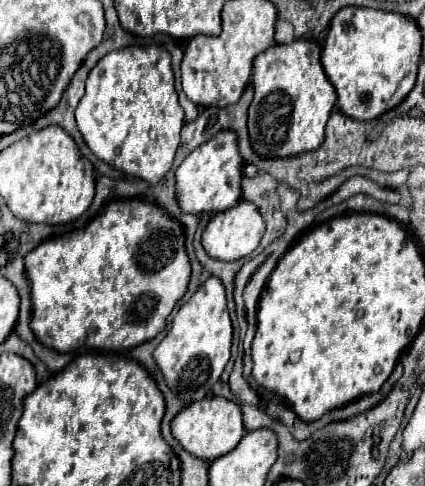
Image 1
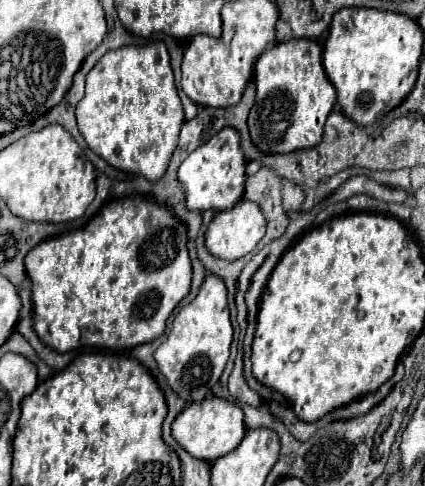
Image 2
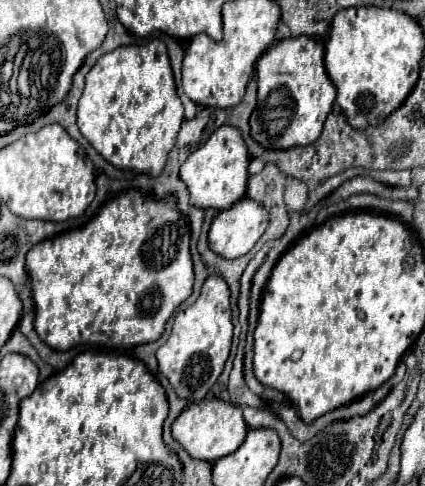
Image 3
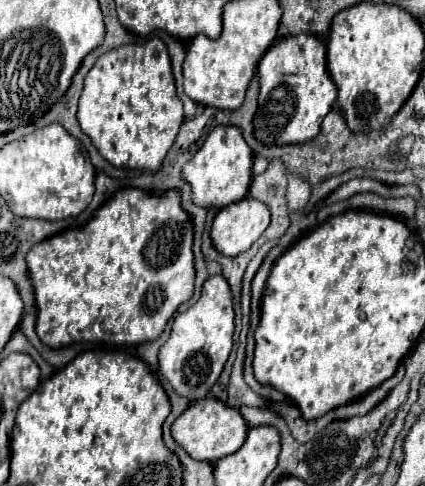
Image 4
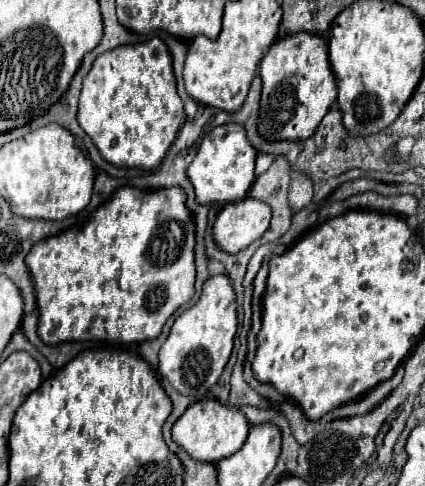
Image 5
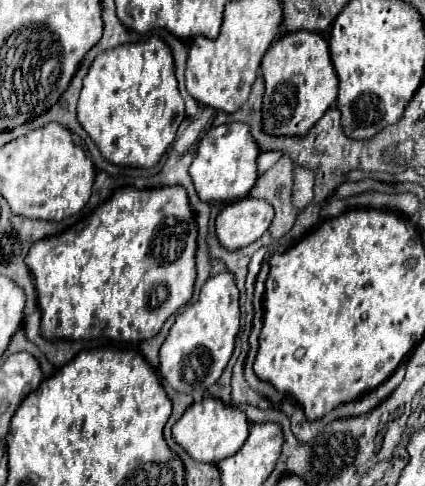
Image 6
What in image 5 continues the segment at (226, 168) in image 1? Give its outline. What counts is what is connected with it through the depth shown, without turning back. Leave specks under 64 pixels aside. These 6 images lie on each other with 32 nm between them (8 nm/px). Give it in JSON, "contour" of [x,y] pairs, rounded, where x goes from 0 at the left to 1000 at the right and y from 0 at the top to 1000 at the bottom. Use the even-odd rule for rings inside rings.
{"contour":[[[527,255],[508,259],[489,272],[456,321],[452,337],[442,342],[442,366],[456,379],[461,412],[471,420],[536,420],[560,416],[584,403],[584,387],[593,387],[593,370],[602,366],[598,333],[602,333],[602,305],[584,296],[584,280],[565,255]]]}

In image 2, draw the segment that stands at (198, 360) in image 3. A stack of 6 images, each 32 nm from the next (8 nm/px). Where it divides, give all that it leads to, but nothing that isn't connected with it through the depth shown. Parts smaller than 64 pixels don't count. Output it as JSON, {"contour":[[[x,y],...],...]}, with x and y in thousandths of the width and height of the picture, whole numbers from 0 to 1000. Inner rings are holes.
{"contour":[[[489,568],[466,601],[466,609],[424,642],[405,663],[405,679],[391,708],[362,724],[376,765],[391,774],[400,798],[438,827],[471,827],[489,802],[513,786],[546,704],[546,663],[536,634],[536,597],[518,568]]]}

